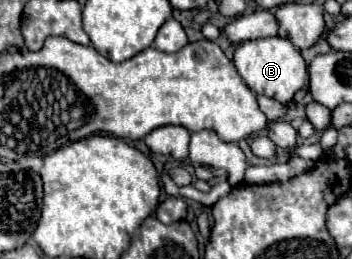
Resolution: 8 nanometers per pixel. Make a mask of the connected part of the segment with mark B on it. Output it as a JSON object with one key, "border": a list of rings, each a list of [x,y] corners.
{"border":[[[267,37],[267,39],[253,39],[239,43],[233,57],[235,69],[241,75],[243,83],[257,95],[273,97],[281,103],[293,99],[293,95],[307,85],[307,63],[303,61],[299,49],[295,49],[287,39],[281,37]]]}

